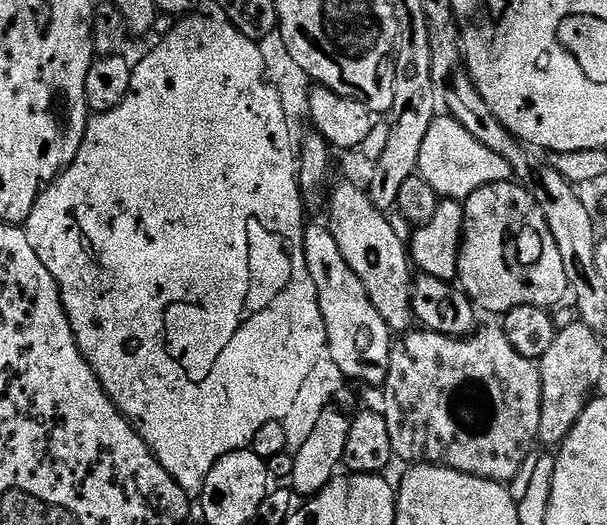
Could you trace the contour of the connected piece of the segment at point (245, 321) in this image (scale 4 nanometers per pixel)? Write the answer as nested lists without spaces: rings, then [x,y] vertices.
[[[188,16],[180,22],[136,67],[131,70],[128,62],[123,55],[112,55],[110,57],[99,57],[93,61],[90,72],[86,76],[86,100],[88,109],[95,116],[89,117],[88,127],[84,133],[82,144],[78,148],[78,156],[70,165],[64,169],[64,173],[48,187],[47,190],[40,192],[40,199],[34,204],[27,222],[23,223],[24,234],[30,240],[30,248],[38,252],[38,260],[46,264],[50,276],[60,289],[60,302],[64,306],[64,311],[68,317],[68,323],[72,329],[72,334],[76,337],[78,348],[82,356],[90,364],[90,368],[96,373],[96,379],[102,384],[102,388],[110,396],[110,400],[120,410],[120,413],[132,423],[140,439],[152,449],[152,454],[170,472],[170,476],[188,493],[189,496],[199,496],[204,487],[206,476],[210,476],[210,468],[222,456],[226,456],[235,450],[243,450],[251,447],[255,434],[264,424],[271,421],[281,421],[285,411],[292,406],[293,398],[300,389],[301,382],[304,381],[305,374],[312,370],[318,358],[325,356],[328,348],[328,337],[326,336],[326,324],[322,320],[322,308],[318,304],[318,292],[314,288],[314,280],[310,276],[310,268],[306,268],[306,252],[304,251],[304,232],[306,221],[304,222],[304,210],[306,203],[300,192],[300,175],[298,173],[298,150],[292,146],[292,130],[288,127],[288,114],[284,111],[285,99],[280,93],[268,83],[266,68],[263,64],[262,52],[255,41],[247,38],[238,28],[223,17],[200,18],[201,16]]]

